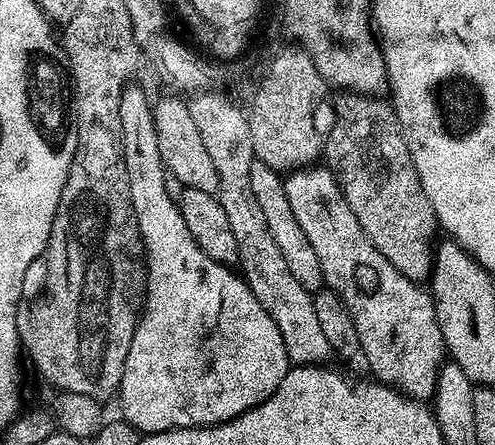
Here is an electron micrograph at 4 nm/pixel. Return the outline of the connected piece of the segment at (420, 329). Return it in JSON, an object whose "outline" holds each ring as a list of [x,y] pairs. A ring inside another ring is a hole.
{"outline":[[[312,164],[303,167],[302,170],[292,170],[283,178],[283,187],[285,188],[285,197],[289,199],[289,209],[293,211],[293,217],[297,219],[297,224],[301,224],[301,228],[305,231],[305,236],[309,236],[309,245],[312,246],[317,260],[321,264],[321,272],[326,289],[333,291],[336,296],[343,301],[345,308],[349,308],[349,316],[353,316],[353,324],[357,324],[357,336],[361,336],[361,355],[362,361],[367,361],[367,366],[372,370],[374,377],[382,382],[385,386],[393,386],[395,389],[406,394],[407,397],[416,400],[431,400],[435,397],[435,385],[437,384],[437,372],[439,367],[445,361],[445,347],[443,345],[443,337],[441,336],[441,328],[437,324],[437,312],[435,311],[435,301],[431,299],[430,293],[420,283],[409,280],[405,276],[401,276],[401,272],[397,272],[397,268],[393,268],[393,264],[389,264],[389,260],[385,260],[385,256],[381,256],[381,252],[377,252],[377,248],[369,240],[369,236],[365,236],[365,232],[361,228],[361,224],[357,224],[357,216],[353,216],[353,208],[349,208],[349,204],[345,200],[345,196],[339,187],[339,181],[336,180],[334,174],[323,164]]]}

